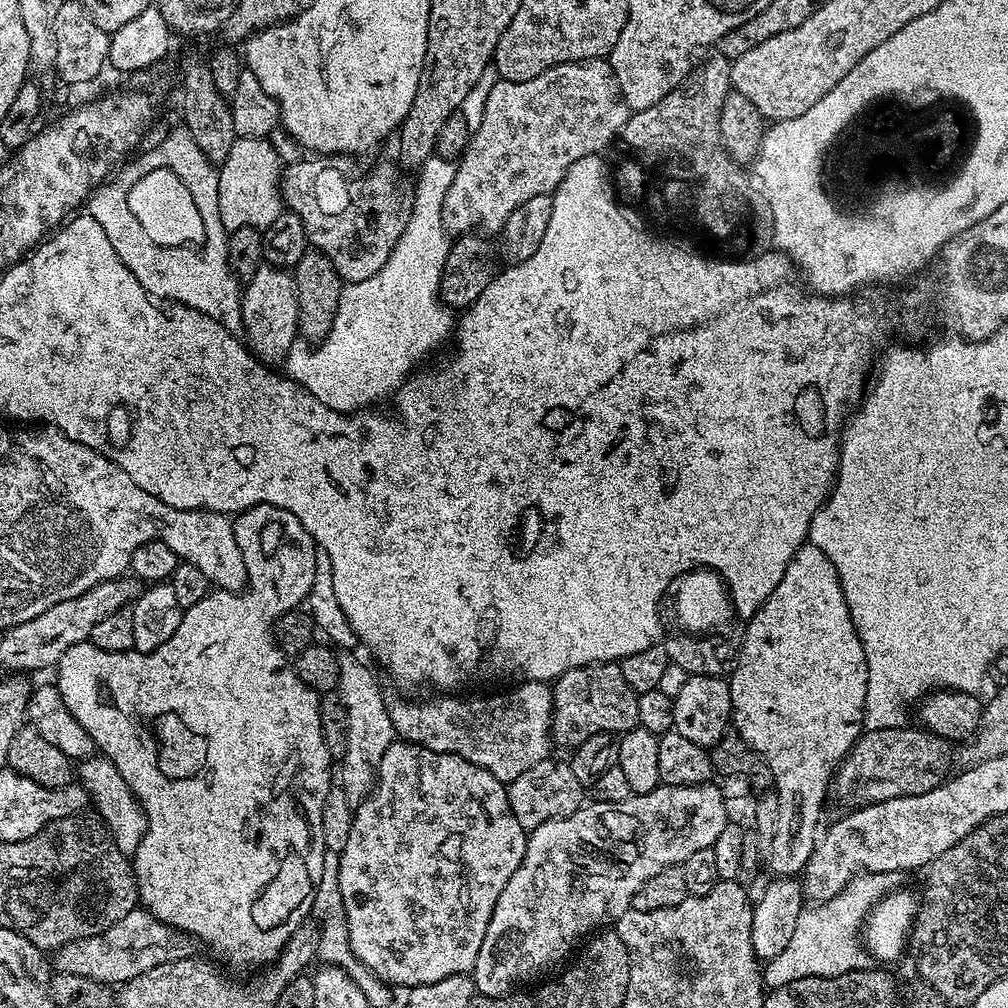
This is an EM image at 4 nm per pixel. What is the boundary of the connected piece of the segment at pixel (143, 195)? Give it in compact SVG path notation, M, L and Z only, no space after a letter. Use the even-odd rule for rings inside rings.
M160 166L160 172L150 172L142 176L130 194L130 208L146 225L148 234L158 242L174 242L176 250L188 250L188 244L206 240L208 226L198 216L198 203L192 198L193 192L182 182L182 176L172 166Z

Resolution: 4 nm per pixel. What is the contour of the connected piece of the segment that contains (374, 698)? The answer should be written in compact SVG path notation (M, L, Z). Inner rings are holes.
M352 654L340 656L340 683L338 691L346 706L346 754L338 764L338 784L343 788L346 798L353 806L360 805L376 787L376 775L382 762L382 754L394 742L394 733L390 714L389 701L384 700L384 692L376 681L376 676Z

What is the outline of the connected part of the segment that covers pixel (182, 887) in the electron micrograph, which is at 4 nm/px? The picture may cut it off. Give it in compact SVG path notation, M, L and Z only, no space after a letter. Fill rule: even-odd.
M260 504L247 508L235 517L232 525L248 571L248 586L242 592L209 591L202 602L184 609L184 620L178 622L176 636L159 652L100 652L98 646L85 642L70 646L66 654L56 664L54 683L66 702L66 710L78 718L86 734L96 743L99 755L114 762L118 774L126 778L126 786L140 799L146 814L146 834L138 842L138 850L131 856L132 872L136 875L136 895L148 909L151 916L158 916L163 924L187 932L197 941L208 943L208 948L216 956L221 956L228 964L241 964L244 968L256 968L259 964L271 966L280 958L280 952L290 942L300 925L309 919L312 911L311 900L322 881L325 846L322 838L322 806L326 794L334 786L334 772L328 769L330 757L320 734L320 698L310 686L296 676L295 667L284 659L283 650L276 642L272 627L277 616L293 611L305 603L312 585L314 545L312 536L304 530L302 522L281 508L269 508Z

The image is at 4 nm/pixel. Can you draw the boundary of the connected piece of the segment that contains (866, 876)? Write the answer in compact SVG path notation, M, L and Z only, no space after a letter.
M865 872L853 875L848 884L834 898L817 903L813 910L805 910L798 918L798 926L790 943L778 958L763 965L762 975L769 989L798 982L798 978L811 976L837 976L869 967L870 957L862 947L858 933L867 921L873 905L883 900L897 887L897 877L891 872Z

